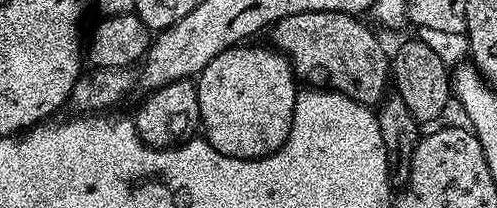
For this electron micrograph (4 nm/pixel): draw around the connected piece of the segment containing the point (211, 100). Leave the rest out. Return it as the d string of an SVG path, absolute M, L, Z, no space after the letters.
M246 42L216 54L208 66L198 73L196 87L198 89L198 105L200 106L201 131L205 139L220 154L240 158L241 160L255 160L271 156L288 138L292 130L294 107L298 101L300 91L292 66L285 56L273 47L257 48L254 42Z

